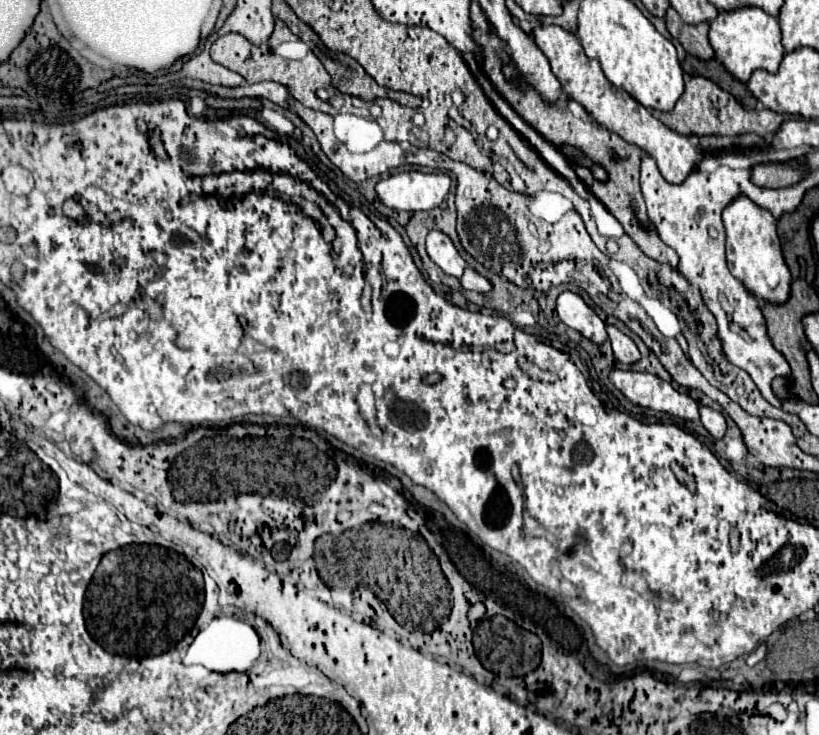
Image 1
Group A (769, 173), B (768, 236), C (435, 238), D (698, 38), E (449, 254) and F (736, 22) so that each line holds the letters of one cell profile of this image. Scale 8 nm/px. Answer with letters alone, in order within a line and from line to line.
A
B
C E
D
F

